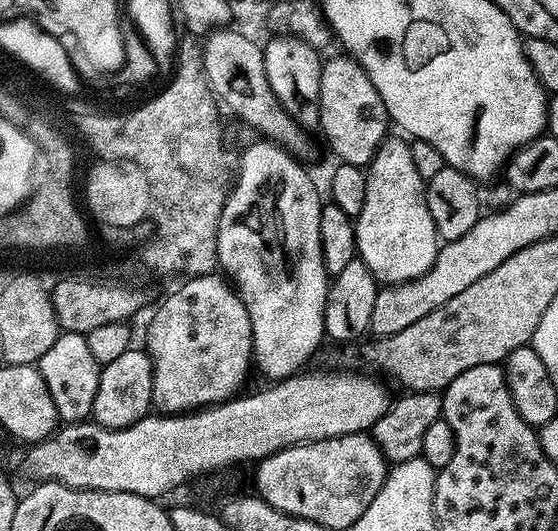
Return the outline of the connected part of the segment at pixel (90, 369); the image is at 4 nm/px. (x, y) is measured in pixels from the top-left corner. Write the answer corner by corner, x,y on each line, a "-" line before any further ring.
61,332
57,340
35,363
45,383
47,394
57,411
58,417
65,422
85,422
90,419
95,390
101,377
101,368
91,358
84,335
80,332

